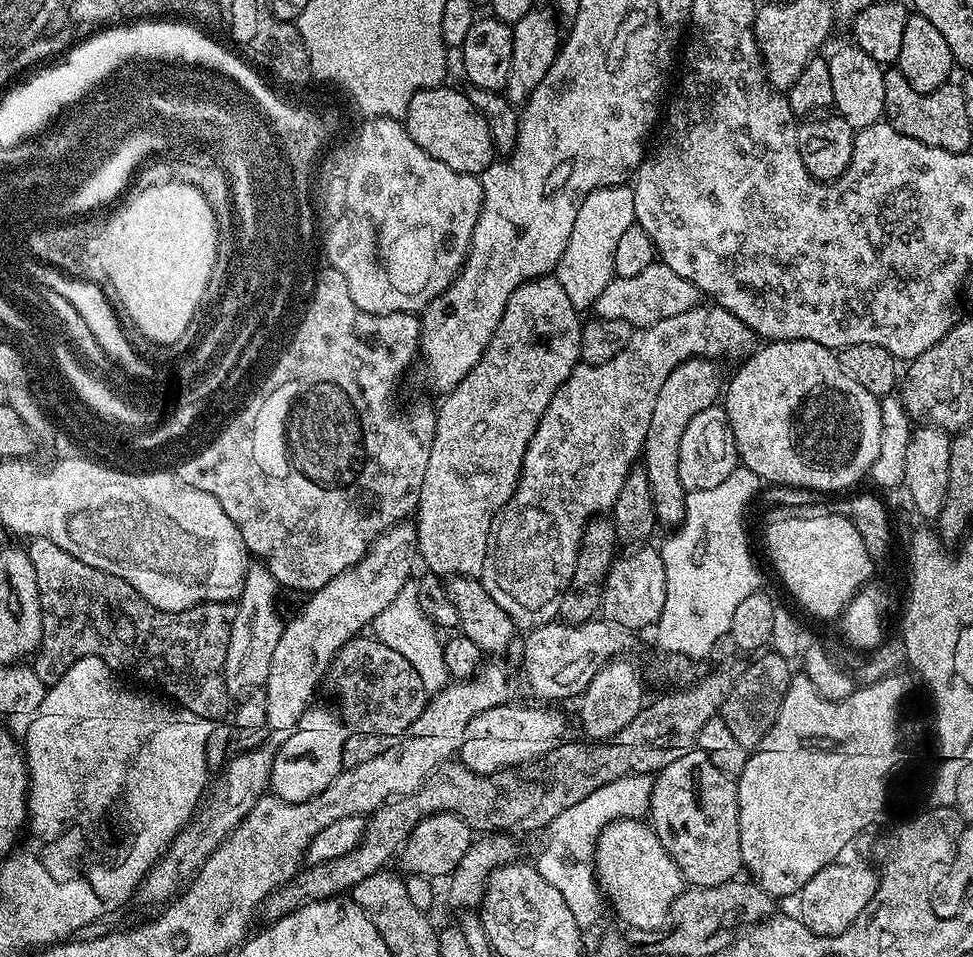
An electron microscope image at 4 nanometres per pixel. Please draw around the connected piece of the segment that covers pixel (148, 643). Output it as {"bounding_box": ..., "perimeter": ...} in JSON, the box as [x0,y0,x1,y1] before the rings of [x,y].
{"bounding_box":[26,536,235,722],"perimeter":[[[38,536],[29,539],[26,551],[30,566],[34,566],[40,591],[42,638],[34,653],[34,667],[45,686],[58,682],[58,678],[62,678],[62,674],[66,674],[74,662],[87,656],[100,656],[117,673],[129,672],[148,684],[157,684],[165,692],[165,697],[209,722],[223,721],[229,715],[230,697],[224,681],[224,667],[226,646],[230,646],[230,626],[234,626],[235,603],[206,602],[181,612],[158,610],[143,600],[134,586],[114,574],[106,574],[94,566],[86,566],[86,562],[78,562],[78,558],[66,554],[62,546],[54,546],[50,538]]]}

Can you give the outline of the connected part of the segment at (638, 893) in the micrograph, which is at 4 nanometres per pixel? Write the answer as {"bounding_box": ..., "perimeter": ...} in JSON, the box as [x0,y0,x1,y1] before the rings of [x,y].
{"bounding_box":[596,819,685,933],"perimeter":[[[643,819],[612,820],[596,840],[596,878],[601,893],[612,899],[612,908],[632,928],[655,933],[685,887],[678,866],[656,837],[656,831]]]}

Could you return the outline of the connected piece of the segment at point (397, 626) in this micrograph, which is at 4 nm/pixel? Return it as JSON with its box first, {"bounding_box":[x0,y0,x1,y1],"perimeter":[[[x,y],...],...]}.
{"bounding_box":[370,582,450,694],"perimeter":[[[409,582],[402,586],[398,598],[394,598],[394,602],[390,602],[390,606],[386,606],[386,610],[382,610],[382,614],[372,620],[370,632],[375,639],[390,646],[390,650],[398,650],[398,654],[402,654],[406,662],[414,666],[418,678],[422,678],[422,686],[429,694],[441,692],[450,682],[441,633],[432,620],[422,614],[422,606],[418,606],[415,583]]]}

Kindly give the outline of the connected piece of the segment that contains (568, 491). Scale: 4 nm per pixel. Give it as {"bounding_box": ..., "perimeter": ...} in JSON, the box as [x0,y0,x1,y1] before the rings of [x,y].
{"bounding_box":[478,306,747,630],"perimeter":[[[719,306],[704,307],[691,308],[682,314],[674,314],[670,318],[662,318],[650,325],[649,328],[633,331],[629,344],[616,357],[602,365],[589,365],[583,362],[577,364],[572,369],[570,378],[566,378],[566,382],[552,395],[552,400],[546,406],[546,410],[542,414],[542,418],[528,443],[528,449],[524,455],[524,464],[520,467],[520,480],[516,483],[516,493],[508,499],[508,505],[501,512],[496,513],[495,518],[492,520],[486,562],[482,566],[478,577],[482,582],[482,586],[486,586],[486,594],[490,594],[490,598],[494,598],[494,602],[498,602],[498,606],[502,606],[502,610],[506,610],[506,614],[510,614],[510,618],[518,626],[523,626],[528,630],[541,628],[544,624],[553,623],[559,617],[559,599],[574,578],[584,527],[588,525],[589,520],[599,517],[601,514],[611,513],[614,502],[618,502],[618,492],[622,490],[622,482],[626,482],[626,474],[641,459],[644,443],[646,442],[646,430],[650,430],[650,414],[654,414],[654,402],[658,398],[658,390],[662,390],[662,382],[666,382],[666,378],[670,378],[670,374],[679,364],[684,364],[688,360],[699,358],[716,362],[719,361],[719,356],[730,355],[732,348],[744,348],[747,346],[747,338],[740,336],[742,334],[745,335],[746,332],[741,320],[735,320],[725,308]]]}

